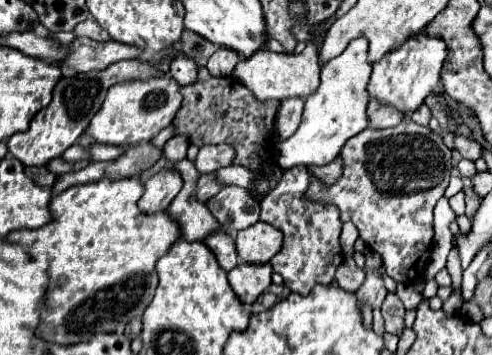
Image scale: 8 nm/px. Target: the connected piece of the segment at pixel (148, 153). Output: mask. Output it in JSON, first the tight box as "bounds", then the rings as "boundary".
{"bounds":[51,143,161,195],"boundary":[[[141,143],[135,147],[129,147],[123,157],[115,159],[115,161],[107,161],[107,163],[89,163],[85,169],[77,171],[77,173],[67,173],[67,175],[59,175],[55,185],[51,185],[51,195],[57,195],[73,185],[85,185],[85,183],[93,183],[99,181],[103,177],[115,181],[115,179],[123,179],[123,177],[133,177],[145,169],[149,169],[157,159],[161,157],[161,149],[155,149],[151,143]]]}

